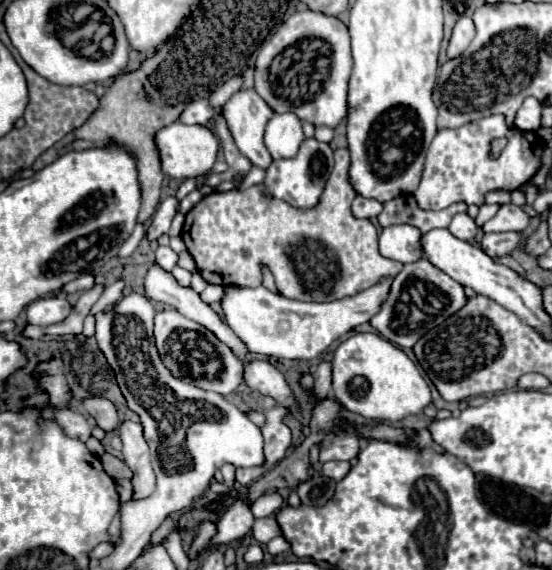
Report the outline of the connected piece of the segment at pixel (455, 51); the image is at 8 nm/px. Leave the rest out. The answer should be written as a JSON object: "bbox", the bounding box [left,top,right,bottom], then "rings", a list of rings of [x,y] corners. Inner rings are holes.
{"bbox":[447,16,475,58],"rings":[[[463,16],[457,20],[455,28],[453,28],[453,34],[451,34],[451,40],[449,40],[449,46],[447,46],[447,56],[449,58],[457,58],[459,54],[463,54],[463,50],[467,50],[467,46],[471,44],[475,36],[475,24],[469,16]]]}

